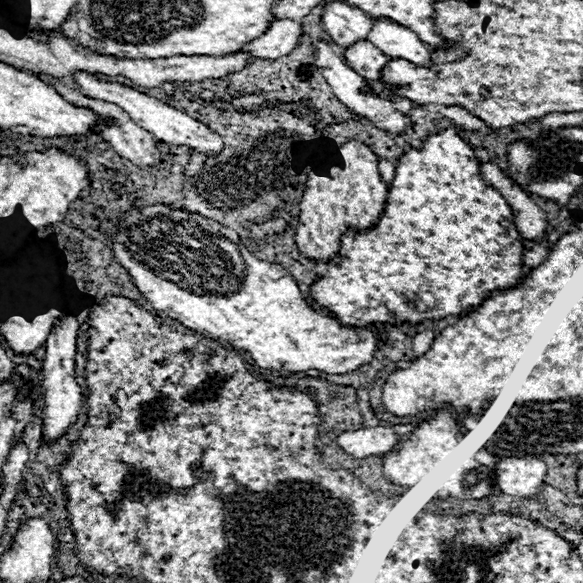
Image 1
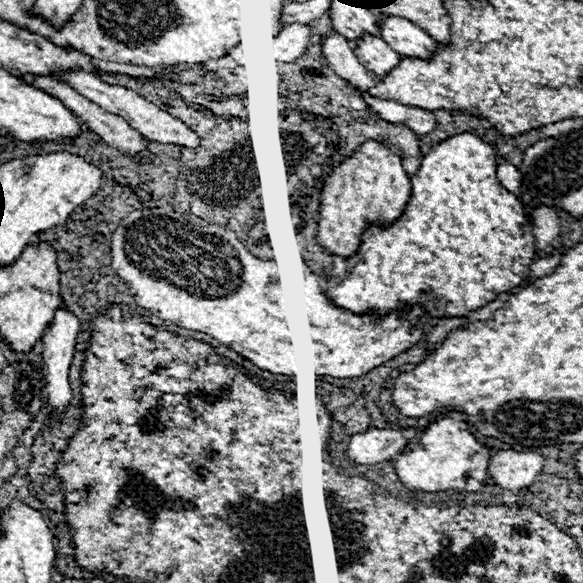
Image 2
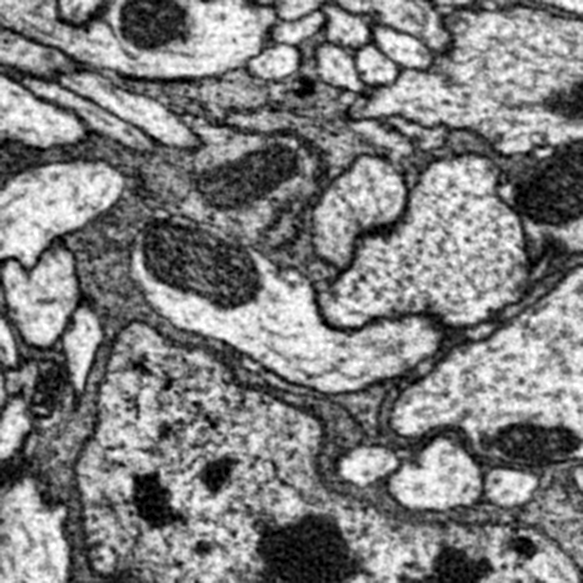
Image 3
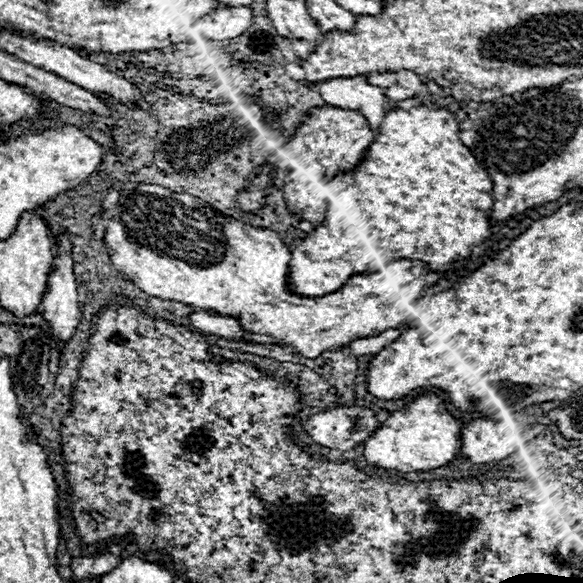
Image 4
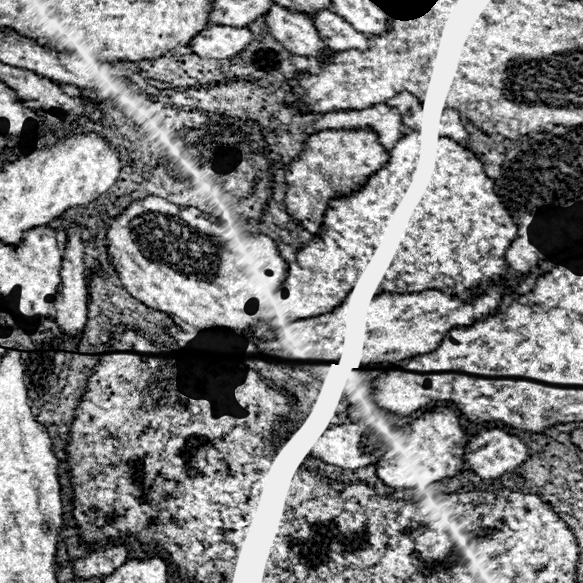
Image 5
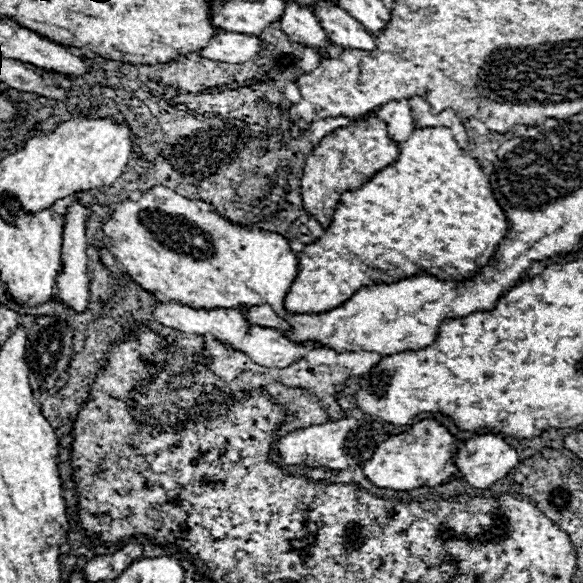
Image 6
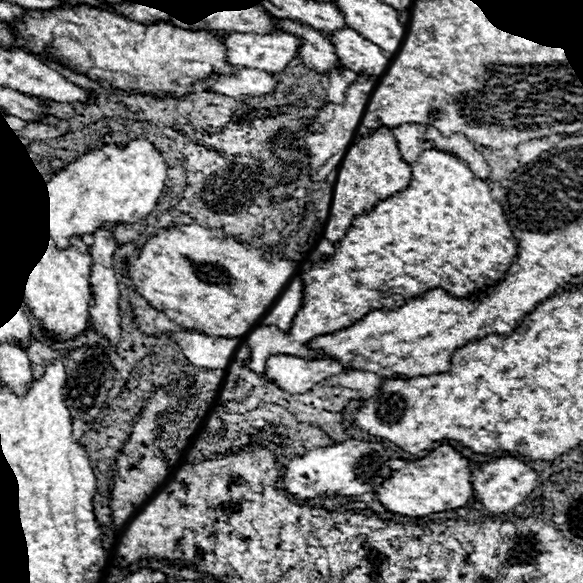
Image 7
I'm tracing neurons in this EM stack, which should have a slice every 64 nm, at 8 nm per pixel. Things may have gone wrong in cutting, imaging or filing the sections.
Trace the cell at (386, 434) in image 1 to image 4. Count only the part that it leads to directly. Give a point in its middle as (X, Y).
(340, 429)

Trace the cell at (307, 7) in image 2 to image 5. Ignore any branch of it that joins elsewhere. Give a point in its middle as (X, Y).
(238, 12)

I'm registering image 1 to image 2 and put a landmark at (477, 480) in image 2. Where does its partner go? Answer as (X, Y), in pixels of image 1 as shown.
(476, 486)

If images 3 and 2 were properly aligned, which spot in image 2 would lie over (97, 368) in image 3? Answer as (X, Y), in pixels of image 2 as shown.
(78, 357)

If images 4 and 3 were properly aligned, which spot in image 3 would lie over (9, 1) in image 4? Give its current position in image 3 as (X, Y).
(44, 23)

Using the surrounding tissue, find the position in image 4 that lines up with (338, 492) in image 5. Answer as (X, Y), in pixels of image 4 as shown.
(321, 472)

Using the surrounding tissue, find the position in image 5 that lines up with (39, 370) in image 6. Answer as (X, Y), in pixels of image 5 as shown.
(38, 368)

